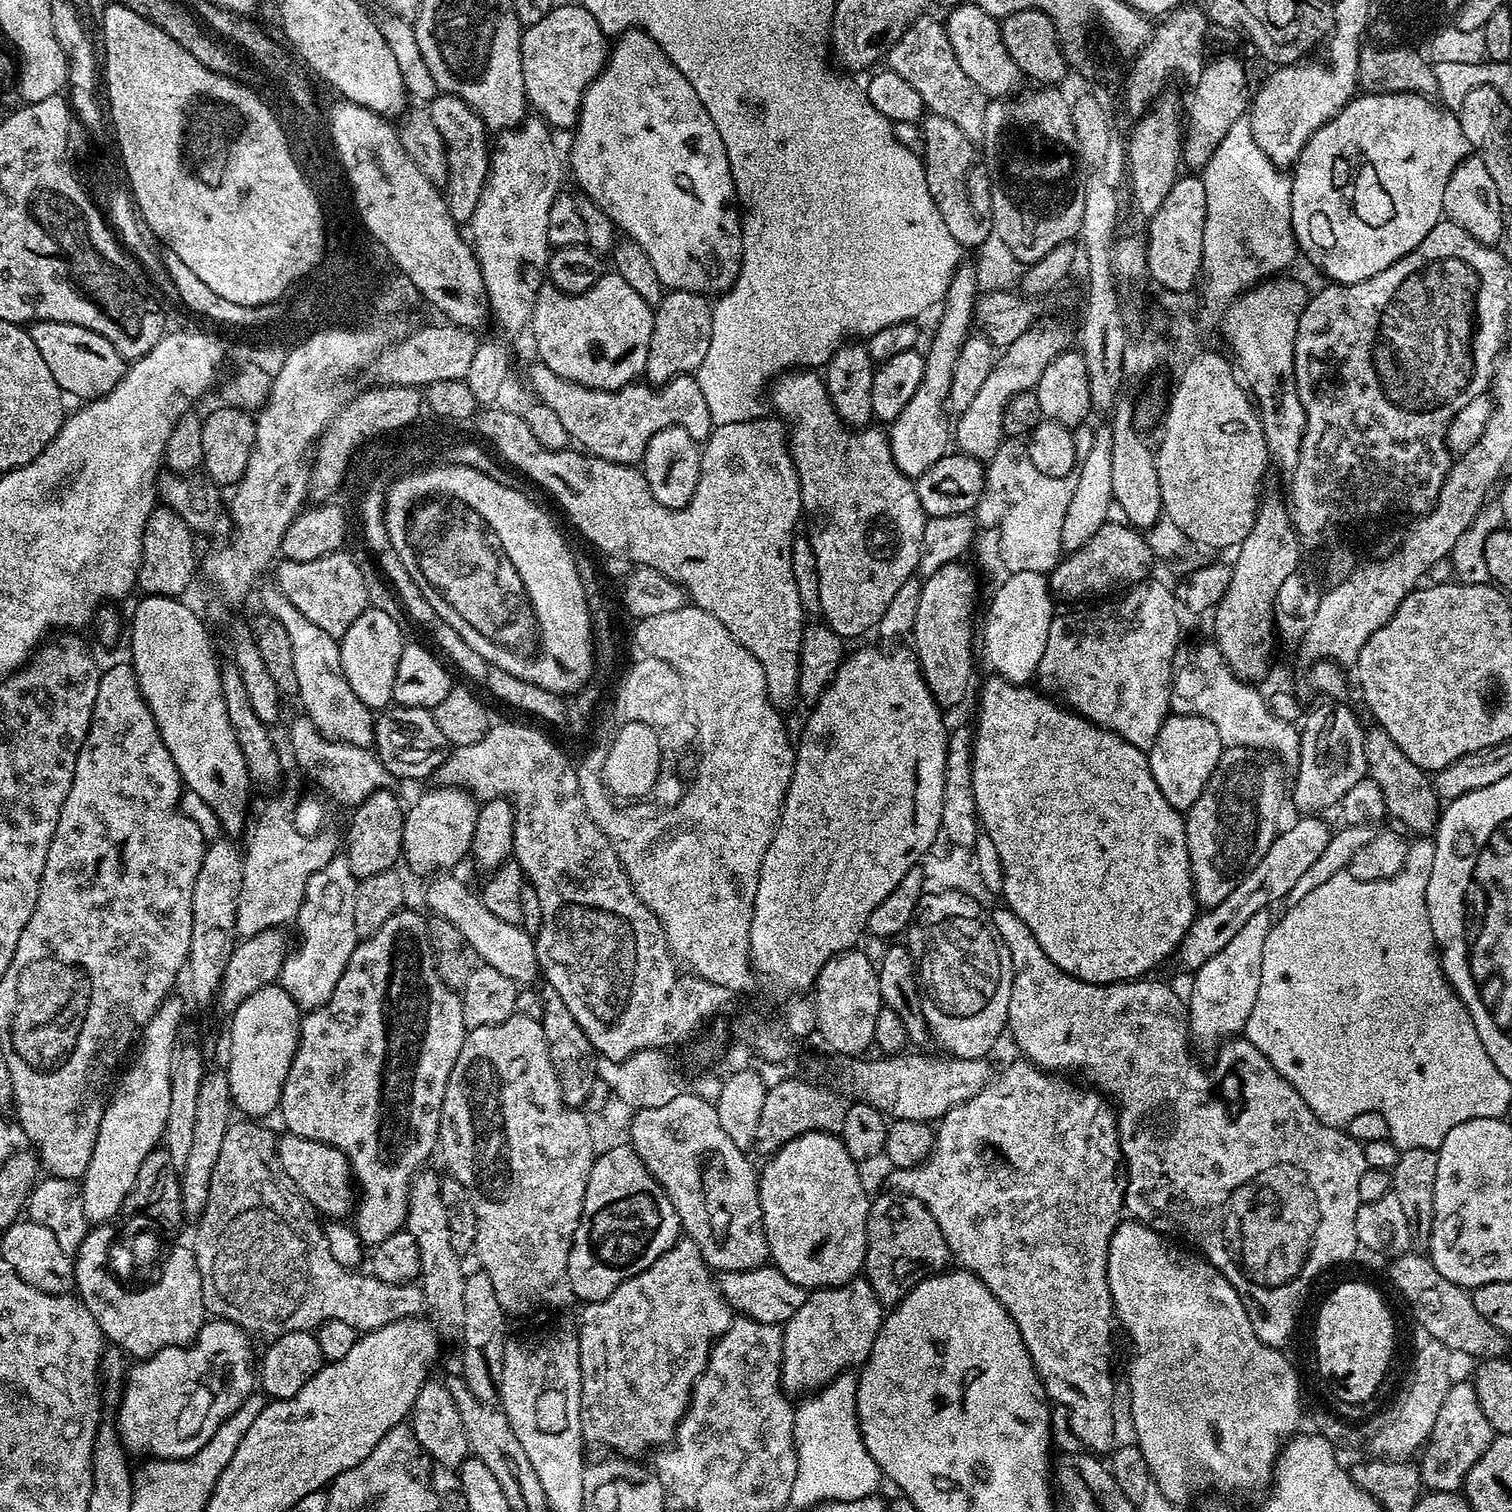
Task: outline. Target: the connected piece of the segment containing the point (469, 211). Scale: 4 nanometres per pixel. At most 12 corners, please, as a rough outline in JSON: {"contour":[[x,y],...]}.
{"contour":[[462,98],[426,111],[448,148],[446,199],[471,221],[490,163],[489,129]]}

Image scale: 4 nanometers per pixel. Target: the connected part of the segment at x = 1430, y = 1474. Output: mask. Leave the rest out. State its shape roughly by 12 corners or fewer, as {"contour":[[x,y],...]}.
{"contour":[[1453,1383],[1418,1460],[1429,1492],[1460,1492],[1494,1439],[1475,1383]]}

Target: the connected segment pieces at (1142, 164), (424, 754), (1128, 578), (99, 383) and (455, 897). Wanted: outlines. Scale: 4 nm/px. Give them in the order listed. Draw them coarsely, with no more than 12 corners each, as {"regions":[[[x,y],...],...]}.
{"regions":[[[1165,90],[1126,144],[1150,218],[1182,172],[1182,100]],[[427,708],[375,717],[374,751],[397,781],[431,777],[450,745]],[[1109,521],[1048,576],[1059,601],[1151,575],[1151,545]],[[30,328],[54,382],[80,402],[105,396],[126,361],[102,334]],[[456,874],[428,884],[444,916],[487,967],[531,985],[533,933],[490,914]]]}

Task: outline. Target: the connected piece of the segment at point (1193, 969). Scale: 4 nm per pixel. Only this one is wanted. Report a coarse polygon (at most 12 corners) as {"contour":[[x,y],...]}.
{"contour":[[1304,814],[1276,835],[1230,898],[1197,915],[1174,957],[1206,966],[1254,918],[1287,901],[1333,836]]}

